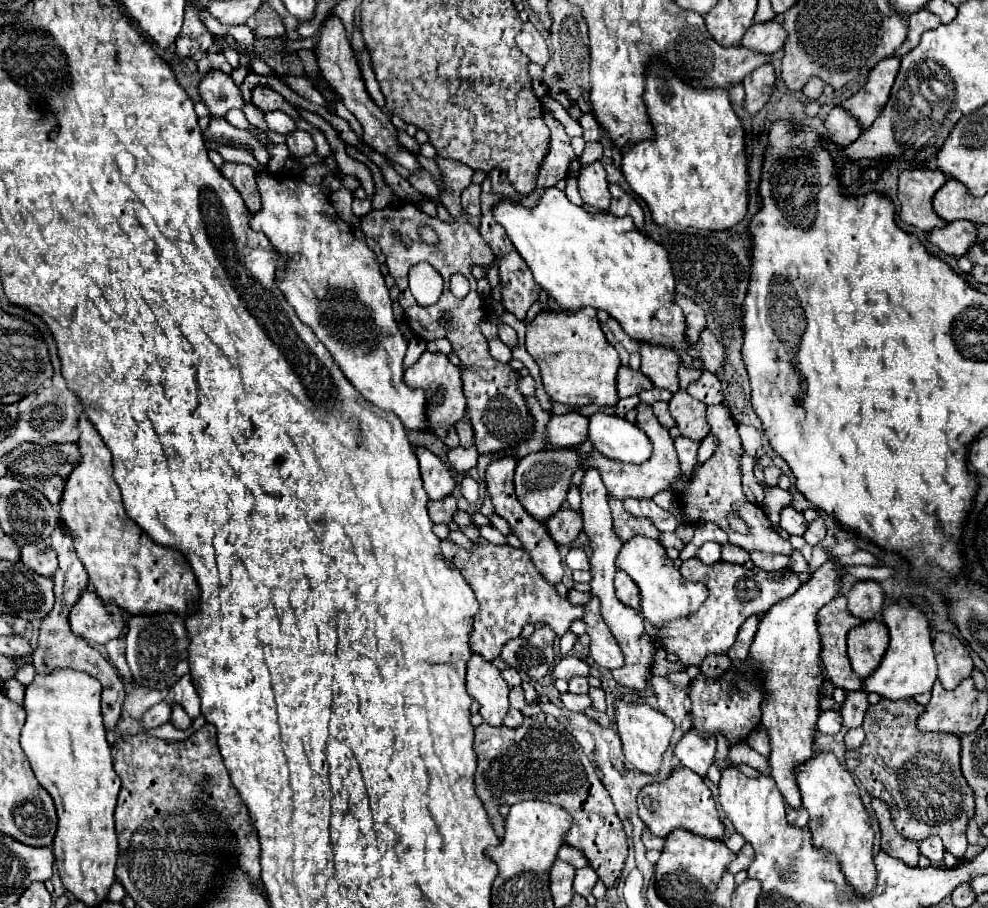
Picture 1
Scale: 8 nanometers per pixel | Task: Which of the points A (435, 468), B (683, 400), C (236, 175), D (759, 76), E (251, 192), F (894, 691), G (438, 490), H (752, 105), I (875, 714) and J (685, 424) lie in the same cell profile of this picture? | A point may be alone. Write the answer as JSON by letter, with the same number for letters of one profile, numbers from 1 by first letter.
{"A":1,"B":2,"C":3,"D":4,"E":3,"F":5,"G":1,"H":4,"I":6,"J":2}

